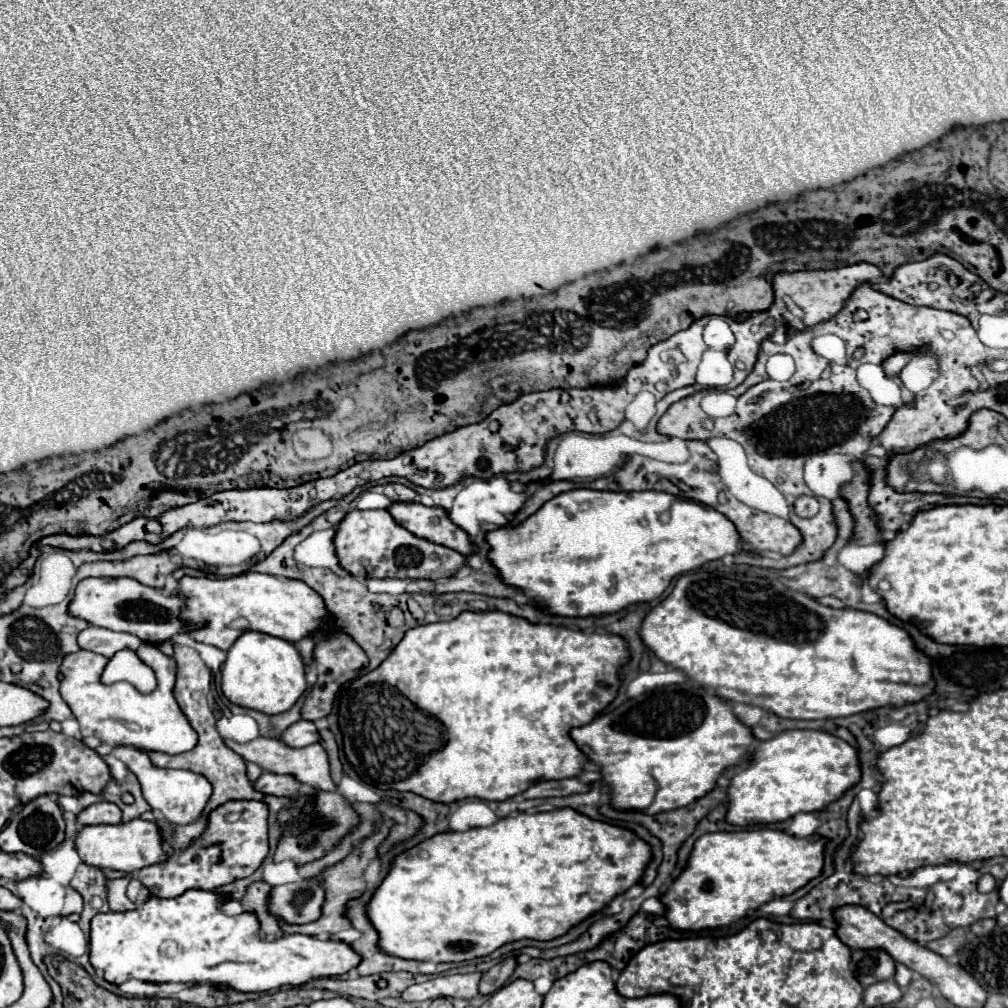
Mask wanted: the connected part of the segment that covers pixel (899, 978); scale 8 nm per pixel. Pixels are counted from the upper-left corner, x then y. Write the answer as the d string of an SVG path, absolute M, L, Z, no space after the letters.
M898 964L896 966L896 982L898 982L898 986L902 990L906 990L910 980L912 980L912 970L908 970L908 966L904 966L904 964Z

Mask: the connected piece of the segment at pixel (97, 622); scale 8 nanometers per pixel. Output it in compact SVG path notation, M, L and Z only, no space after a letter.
M84 578L76 586L74 598L68 604L68 614L86 620L92 626L128 632L148 644L160 644L190 628L184 620L178 618L182 606L182 598L164 594L162 590L144 586L132 578Z

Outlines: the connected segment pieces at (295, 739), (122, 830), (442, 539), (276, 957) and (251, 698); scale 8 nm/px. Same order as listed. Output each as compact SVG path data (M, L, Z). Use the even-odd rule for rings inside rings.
M300 720L300 722L292 724L288 730L284 730L284 734L280 736L280 740L286 746L292 746L292 748L304 748L308 744L318 742L320 736L318 736L318 730L316 730L316 726L312 722Z
M142 818L130 820L126 824L122 822L122 824L116 824L116 826L110 826L110 824L82 826L76 834L74 846L76 846L82 862L96 866L96 868L120 870L120 872L126 872L126 874L166 860L166 852L162 850L162 838L160 838L158 826L154 822L146 822Z
M392 502L386 510L402 528L418 538L452 548L464 556L472 552L468 534L452 524L442 508L428 508L418 502Z
M186 890L182 896L176 896L176 898L156 898L156 896L150 896L144 904L140 904L138 908L134 910L126 910L126 912L104 912L104 914L96 914L92 918L92 932L90 932L90 962L94 968L100 968L104 972L104 978L112 984L122 984L130 978L138 978L138 980L146 980L146 982L192 982L192 984L212 984L220 990L236 990L236 992L266 992L266 990L276 990L280 986L302 986L304 982L308 980L314 980L314 978L324 978L324 976L338 976L338 974L346 974L350 972L352 968L358 966L360 962L360 956L344 942L338 942L338 940L318 940L318 938L312 938L312 936L302 936L302 934L292 934L292 936L282 936L278 940L266 940L262 934L260 934L260 922L256 918L256 914L252 912L242 912L242 914L236 914L236 916L226 916L222 912L222 904L228 902L230 896L228 894L218 894L218 892L208 892L208 890ZM210 960L224 960L216 966L210 968Z
M244 632L232 644L226 662L222 664L222 692L230 702L244 708L260 710L264 714L280 714L290 710L304 690L304 662L296 646L270 634Z

